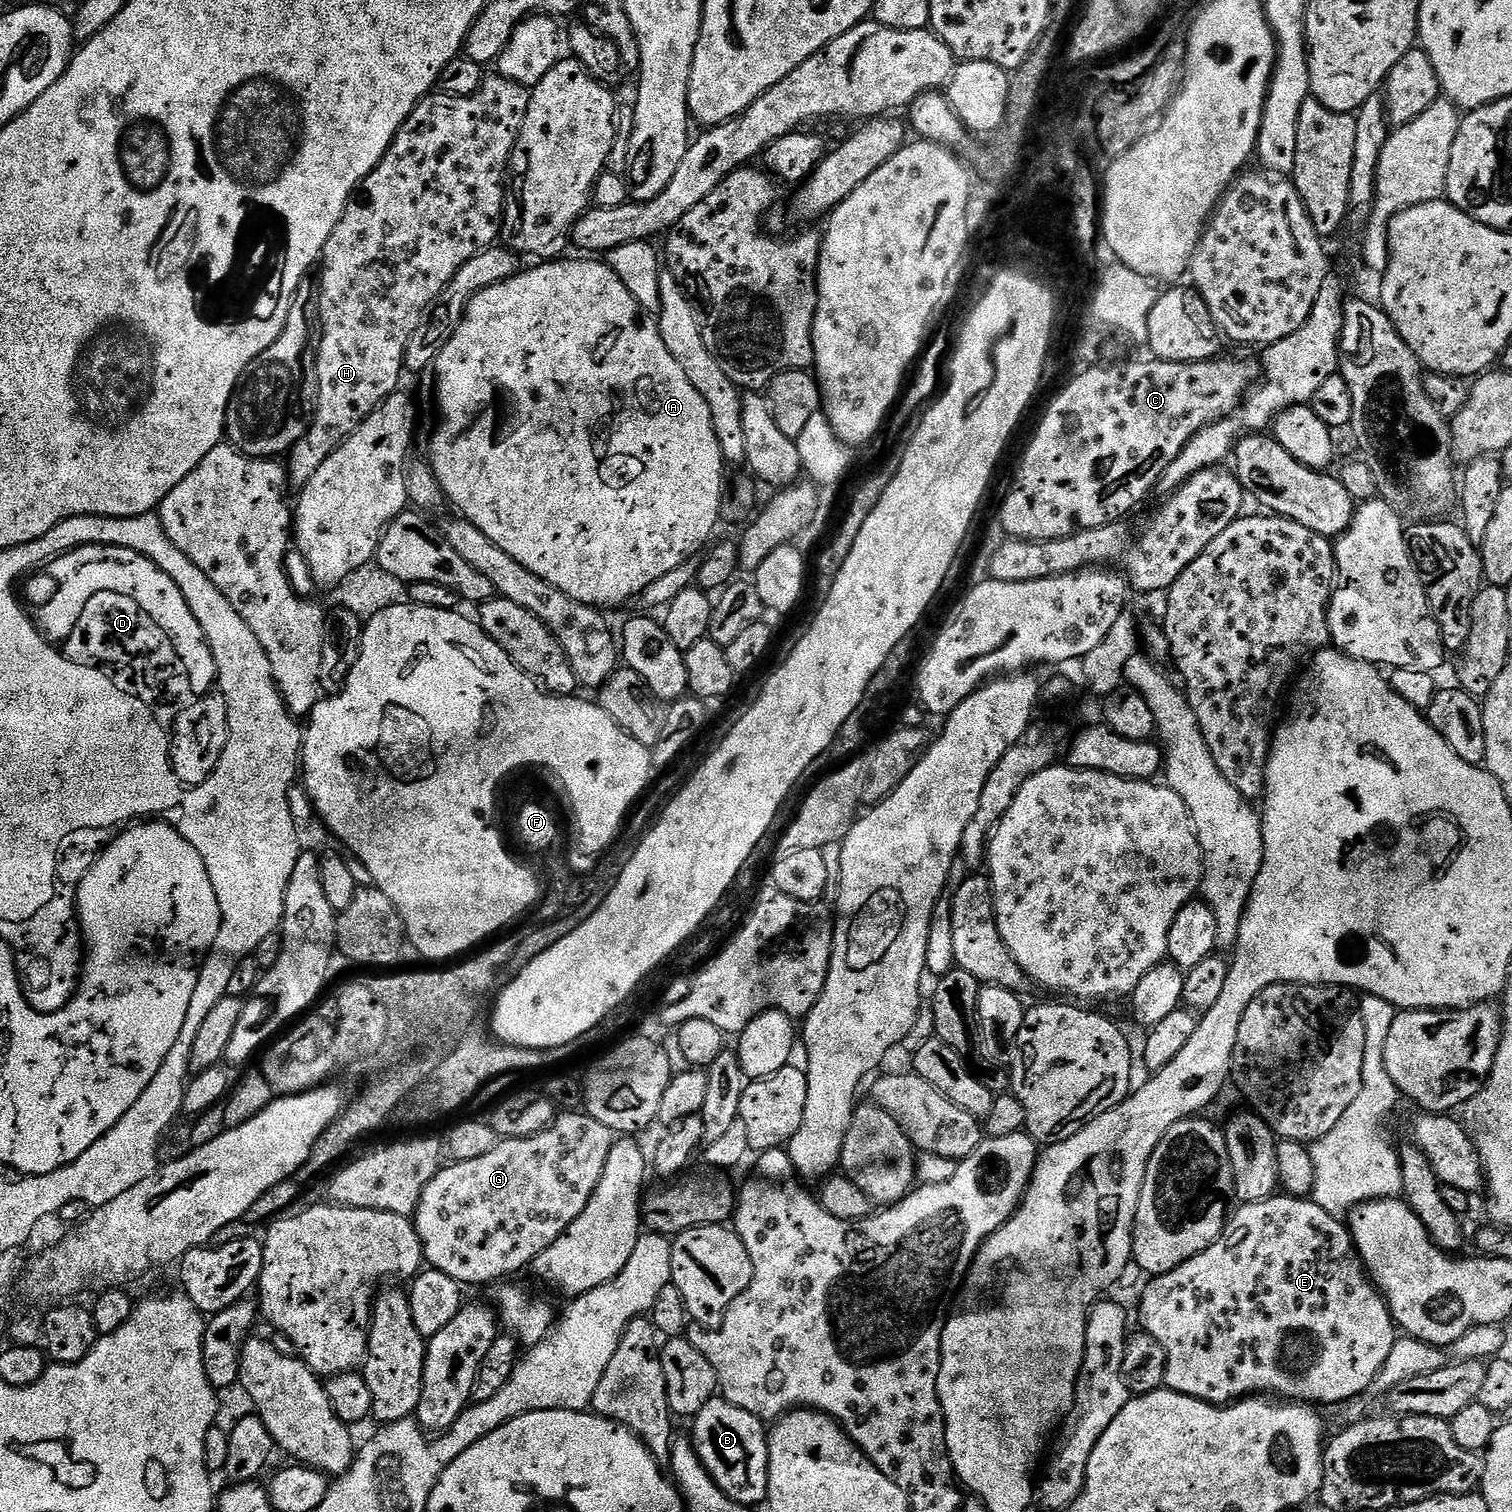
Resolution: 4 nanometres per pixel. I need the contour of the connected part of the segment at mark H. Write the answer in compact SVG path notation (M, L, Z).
M499 74L485 75L484 81L478 86L478 90L474 90L474 94L469 96L451 96L439 90L433 91L418 102L418 106L410 114L410 118L406 118L406 122L398 130L398 134L392 139L392 145L386 150L386 154L378 162L375 170L368 175L367 178L360 182L359 188L353 192L352 197L348 199L346 210L342 214L342 218L338 222L338 226L334 226L334 234L330 234L330 238L326 242L323 253L318 261L318 269L320 268L320 276L318 275L318 304L320 300L320 324L318 320L318 339L314 344L314 364L316 360L316 368L314 367L314 375L316 377L316 399L314 401L314 415L311 424L309 424L306 434L302 434L302 438L298 438L296 445L290 449L286 456L286 471L291 487L299 490L306 486L306 482L310 482L310 478L314 478L314 473L318 471L318 466L322 466L322 462L326 462L326 458L330 458L330 454L334 454L334 450L338 450L338 446L342 446L344 440L350 438L350 434L354 434L354 430L358 430L358 426L362 426L362 422L366 422L366 418L370 418L370 414L374 414L388 399L401 387L400 375L405 375L404 355L406 354L406 346L410 342L410 338L416 336L417 330L424 325L424 317L428 315L428 309L442 294L442 290L446 290L446 286L450 282L450 278L454 278L454 274L458 274L458 270L462 266L466 266L466 262L470 262L470 258L474 258L474 254L478 254L482 250L493 247L500 240L500 225L504 223L504 194L506 191L506 169L509 167L512 151L516 145L518 134L522 130L522 122L526 122L526 110L530 104L531 91L529 85L519 84L510 78Z

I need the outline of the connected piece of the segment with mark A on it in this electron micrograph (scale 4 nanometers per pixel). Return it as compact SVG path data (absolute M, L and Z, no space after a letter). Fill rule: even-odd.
M557 258L551 262L540 262L535 265L537 268L525 267L515 276L506 278L502 282L482 290L472 299L470 306L464 311L464 320L456 327L454 334L438 354L434 365L434 373L436 372L436 408L440 411L440 421L437 422L436 429L432 432L432 441L428 444L426 460L441 484L441 490L444 492L447 503L453 504L460 511L457 513L469 524L474 525L478 530L482 530L482 534L486 534L486 538L490 538L490 542L494 542L494 546L498 546L498 550L506 550L506 554L510 554L510 558L514 558L514 562L526 566L526 570L538 574L538 578L550 582L550 586L562 590L562 594L566 594L583 604L588 604L592 608L609 610L608 608L622 607L627 600L634 599L635 601L640 598L652 582L657 582L664 574L669 574L670 570L682 565L692 555L699 553L704 548L702 546L711 538L716 524L721 523L720 503L722 502L722 490L726 479L726 471L724 472L726 461L718 446L718 434L714 434L714 418L710 418L710 406L706 406L706 398L702 398L702 394L698 394L698 390L694 390L690 378L686 378L686 370L682 370L682 366L678 366L674 354L670 354L670 350L666 350L666 342L662 342L659 327L653 321L652 324L648 321L651 319L638 306L634 294L630 294L630 290L626 290L626 286L622 286L622 278L618 278L618 274L614 274L614 270L603 259L568 259Z

